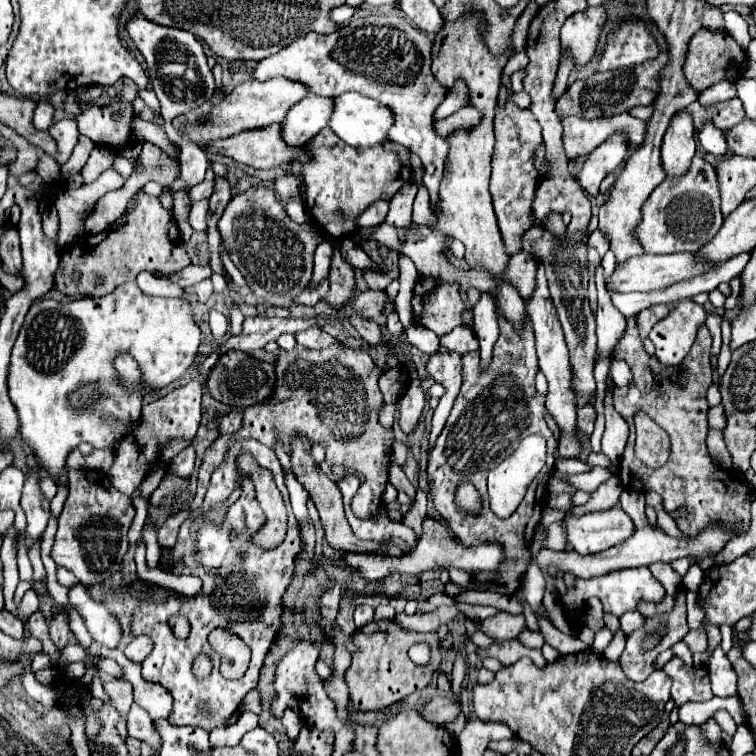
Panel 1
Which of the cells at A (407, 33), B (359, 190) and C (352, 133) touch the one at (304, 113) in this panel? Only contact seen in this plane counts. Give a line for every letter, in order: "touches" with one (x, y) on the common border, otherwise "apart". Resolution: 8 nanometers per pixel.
A: touches (321, 95)
B: touches (315, 134)
C: touches (333, 111)

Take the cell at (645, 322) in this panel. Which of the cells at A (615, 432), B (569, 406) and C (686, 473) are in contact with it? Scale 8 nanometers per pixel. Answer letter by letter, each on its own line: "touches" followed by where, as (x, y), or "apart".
A: apart
B: apart
C: touches (641, 338)

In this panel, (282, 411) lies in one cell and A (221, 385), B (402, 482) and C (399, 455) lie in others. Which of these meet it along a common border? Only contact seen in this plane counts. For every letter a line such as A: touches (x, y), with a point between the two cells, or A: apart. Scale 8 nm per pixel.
A: touches (268, 393)
B: touches (388, 471)
C: touches (391, 450)

